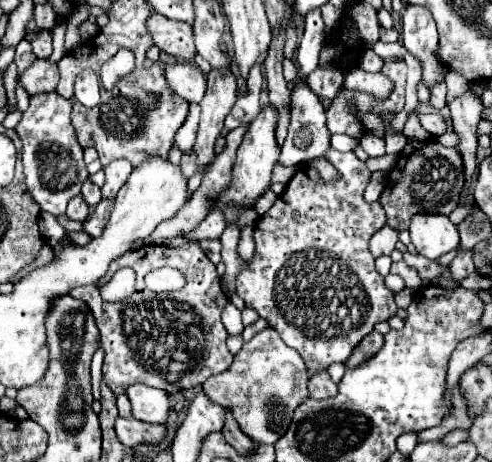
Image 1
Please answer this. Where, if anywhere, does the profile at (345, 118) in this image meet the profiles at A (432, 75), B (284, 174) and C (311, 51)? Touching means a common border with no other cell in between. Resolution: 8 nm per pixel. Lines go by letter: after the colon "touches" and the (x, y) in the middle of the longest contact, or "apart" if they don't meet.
A: apart
B: apart
C: apart

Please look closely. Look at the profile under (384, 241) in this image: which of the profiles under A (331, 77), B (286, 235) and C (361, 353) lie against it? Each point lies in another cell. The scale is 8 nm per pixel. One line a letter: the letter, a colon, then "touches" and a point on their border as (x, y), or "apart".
A: apart
B: touches (370, 240)
C: apart

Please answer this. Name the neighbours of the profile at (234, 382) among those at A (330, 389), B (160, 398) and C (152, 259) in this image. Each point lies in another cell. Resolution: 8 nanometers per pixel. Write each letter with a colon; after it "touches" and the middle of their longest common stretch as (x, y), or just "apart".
A: touches (307, 387)
B: apart
C: touches (217, 374)

